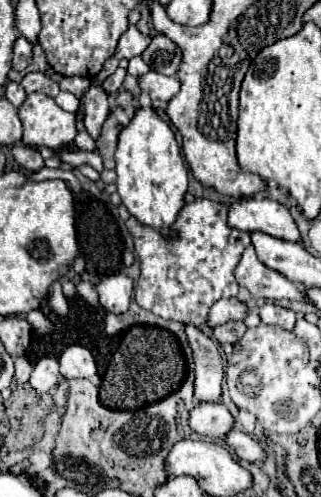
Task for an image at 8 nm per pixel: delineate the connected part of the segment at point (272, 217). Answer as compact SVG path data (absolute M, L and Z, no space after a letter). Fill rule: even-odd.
M244 198L230 206L228 224L244 232L264 232L272 238L302 242L300 230L290 214L290 210L274 200Z

